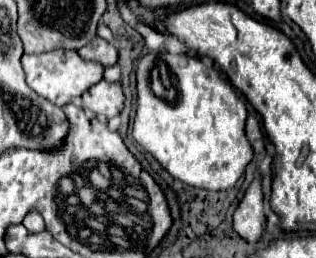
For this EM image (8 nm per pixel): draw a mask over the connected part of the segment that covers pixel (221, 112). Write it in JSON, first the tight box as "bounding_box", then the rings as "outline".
{"bounding_box":[132,53,254,191],"outline":[[[148,53],[136,63],[138,111],[132,135],[178,181],[208,191],[232,189],[254,157],[246,139],[246,105],[236,89],[204,61],[190,55]]]}

